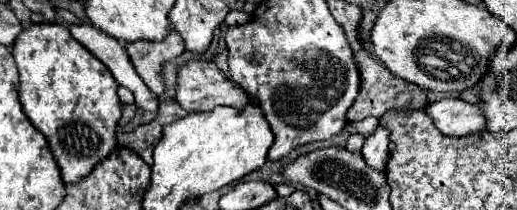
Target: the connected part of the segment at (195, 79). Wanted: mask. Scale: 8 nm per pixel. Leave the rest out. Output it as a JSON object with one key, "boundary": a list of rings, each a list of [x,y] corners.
{"boundary":[[[188,60],[182,68],[178,68],[176,100],[188,112],[208,112],[216,106],[242,108],[248,104],[250,98],[236,82],[232,82],[222,70],[218,70],[218,66],[212,60]]]}

